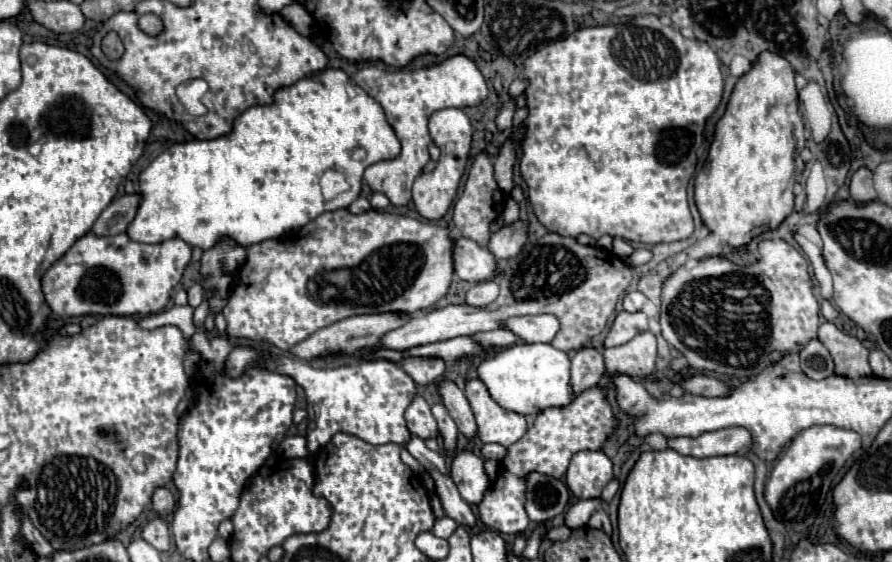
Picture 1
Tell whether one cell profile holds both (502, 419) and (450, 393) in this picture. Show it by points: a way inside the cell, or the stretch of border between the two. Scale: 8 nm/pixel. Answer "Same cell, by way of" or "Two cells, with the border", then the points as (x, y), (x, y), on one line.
Two cells, with the border (464, 391), (465, 396), (467, 397), (467, 400), (469, 401), (471, 408), (473, 409), (475, 420), (477, 421), (478, 437)

